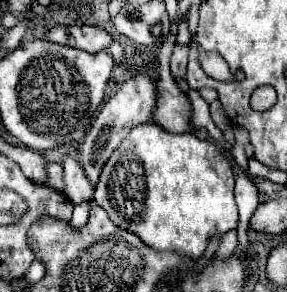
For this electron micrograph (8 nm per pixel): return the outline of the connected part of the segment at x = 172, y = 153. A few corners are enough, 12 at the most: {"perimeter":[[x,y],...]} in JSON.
{"perimeter":[[130,130],[92,200],[146,246],[204,256],[238,226],[214,142]]}

